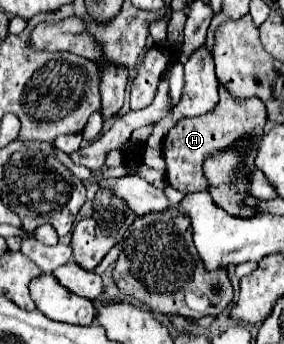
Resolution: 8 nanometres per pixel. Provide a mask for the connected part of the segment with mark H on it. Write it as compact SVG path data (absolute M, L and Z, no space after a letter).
M220 89L220 105L216 105L216 109L212 109L212 113L206 113L202 117L186 117L182 121L176 123L176 127L172 127L168 131L168 135L164 137L162 149L164 149L164 159L166 159L166 181L168 185L172 185L174 189L182 191L182 193L196 193L196 191L208 191L208 181L204 177L204 161L216 153L228 151L236 145L248 145L254 147L260 137L262 137L262 129L266 125L266 113L264 113L264 105L260 105L260 101L252 99L252 101L232 101L232 97L228 97L224 93L224 89Z

